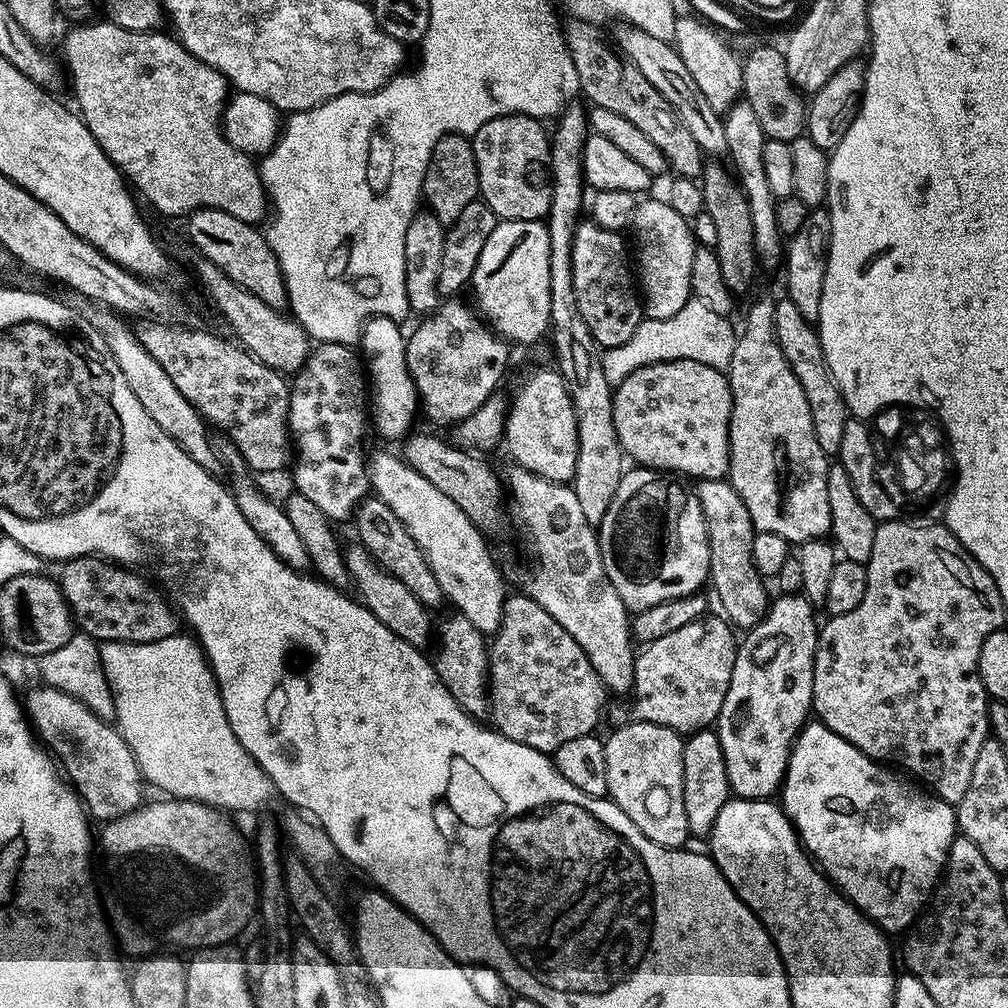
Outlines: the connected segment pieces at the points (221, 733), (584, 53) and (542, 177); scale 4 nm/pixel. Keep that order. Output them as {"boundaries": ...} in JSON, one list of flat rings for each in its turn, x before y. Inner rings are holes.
{"boundaries":[[[177,634,154,643,100,644,100,661,115,702,115,721,127,746,135,754,141,777,173,799,194,800,226,812,254,812,276,796,273,782,261,770,233,732,222,706,216,678,199,643]],[[588,22,573,25,572,29,567,29,566,39,574,70,578,70,580,92,589,100,589,105,622,114,622,118,638,126,638,130,642,130,642,134,646,134,646,138,650,138,650,142,662,150,668,168,674,170,676,176,699,177,704,171,705,153,700,151,698,142,694,142,690,130,686,130,670,102,666,102,662,94,658,94,658,90,646,82,646,78,642,78,642,70,625,60,611,43,608,45,604,41,603,34,594,29,597,27]],[[499,116,490,122,486,122,477,132,470,137,474,158,478,166,478,182,480,183,479,199,490,206,490,210,500,220,544,220,547,217,550,206,552,205,552,174,550,171,550,136,546,131,545,125,532,116]]]}

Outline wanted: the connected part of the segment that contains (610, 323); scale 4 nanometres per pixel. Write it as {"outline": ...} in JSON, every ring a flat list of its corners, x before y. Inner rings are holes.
{"outline":[[580,222,576,225,576,233,572,239,572,282,574,298,578,302,578,310,582,314,582,322,590,330,593,341,601,349,622,346,638,330,642,319,642,296,634,279,634,264,630,259,630,248,624,245,620,232,611,232,593,222]]}

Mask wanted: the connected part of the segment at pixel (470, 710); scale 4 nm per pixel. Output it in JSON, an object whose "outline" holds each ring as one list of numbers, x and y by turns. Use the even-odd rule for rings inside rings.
{"outline":[[451,614,439,622,434,632,436,648,434,667,438,678,450,690,452,697,469,716,480,718,486,712,486,697,488,694,488,650,485,633,478,631,472,624,459,614]]}

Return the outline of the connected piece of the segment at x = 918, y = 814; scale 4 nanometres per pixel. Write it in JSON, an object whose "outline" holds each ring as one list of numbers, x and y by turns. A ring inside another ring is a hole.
{"outline":[[809,722,801,728,796,741,792,743,782,785,782,807,796,827,808,855,851,900,852,905,880,929,893,928,903,933,929,903,958,829,953,805,935,794,929,794,923,787,912,788,911,779,895,774,900,775,877,761,869,760,866,754,859,752,852,744,845,744,842,737,823,724]]}

